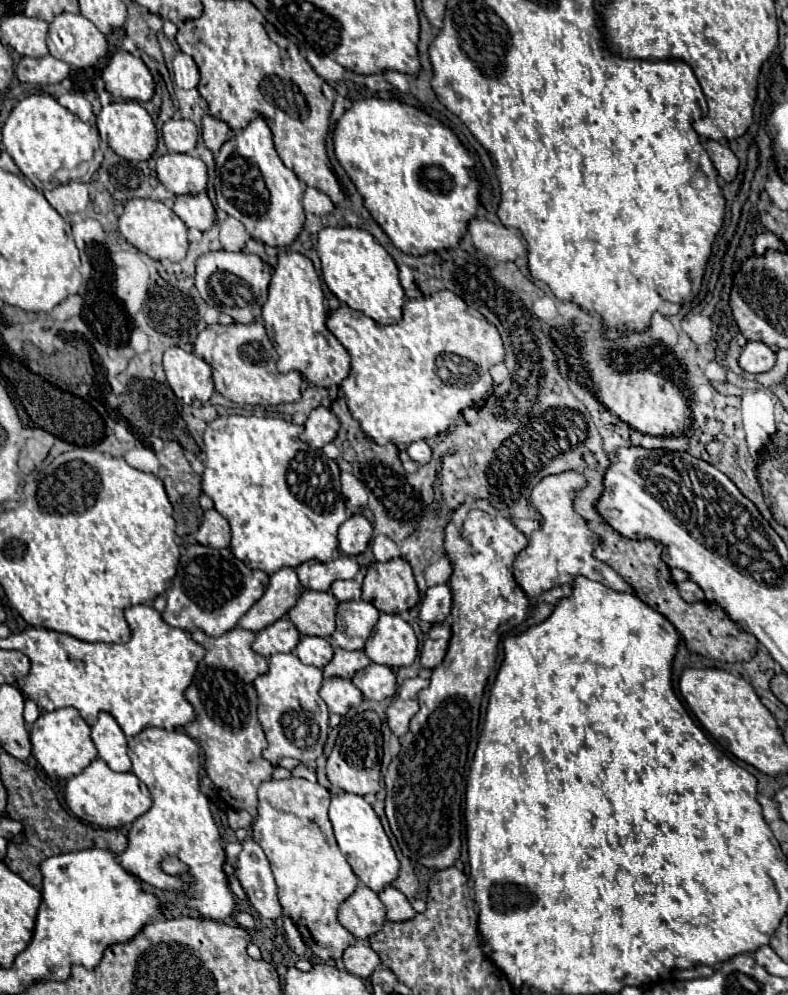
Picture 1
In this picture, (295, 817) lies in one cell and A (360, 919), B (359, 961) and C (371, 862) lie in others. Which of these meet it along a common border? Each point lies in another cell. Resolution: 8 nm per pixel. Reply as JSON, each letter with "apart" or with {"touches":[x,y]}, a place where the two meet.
{"A":{"touches":[338,919]},"B":{"touches":[348,947]},"C":{"touches":[338,843]}}

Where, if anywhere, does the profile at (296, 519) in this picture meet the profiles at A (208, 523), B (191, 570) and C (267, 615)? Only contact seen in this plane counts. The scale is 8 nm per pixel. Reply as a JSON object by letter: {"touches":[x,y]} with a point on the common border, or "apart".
{"A":{"touches":[226,522]},"B":{"touches":[245,564]},"C":{"touches":[283,568]}}

